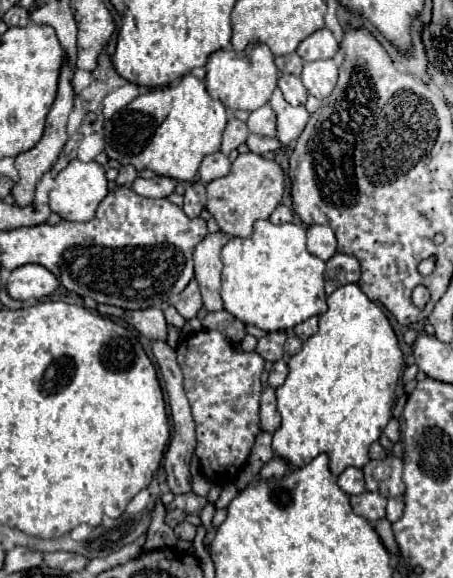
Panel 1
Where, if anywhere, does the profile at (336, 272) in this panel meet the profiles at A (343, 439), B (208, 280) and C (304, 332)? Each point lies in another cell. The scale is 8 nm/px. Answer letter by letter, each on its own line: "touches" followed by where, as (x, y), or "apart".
A: touches (342, 285)
B: apart
C: apart

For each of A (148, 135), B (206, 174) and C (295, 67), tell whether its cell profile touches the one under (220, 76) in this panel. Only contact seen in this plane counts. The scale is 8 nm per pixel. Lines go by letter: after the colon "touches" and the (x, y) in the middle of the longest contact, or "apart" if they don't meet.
A: touches (214, 97)
B: apart
C: touches (276, 65)

